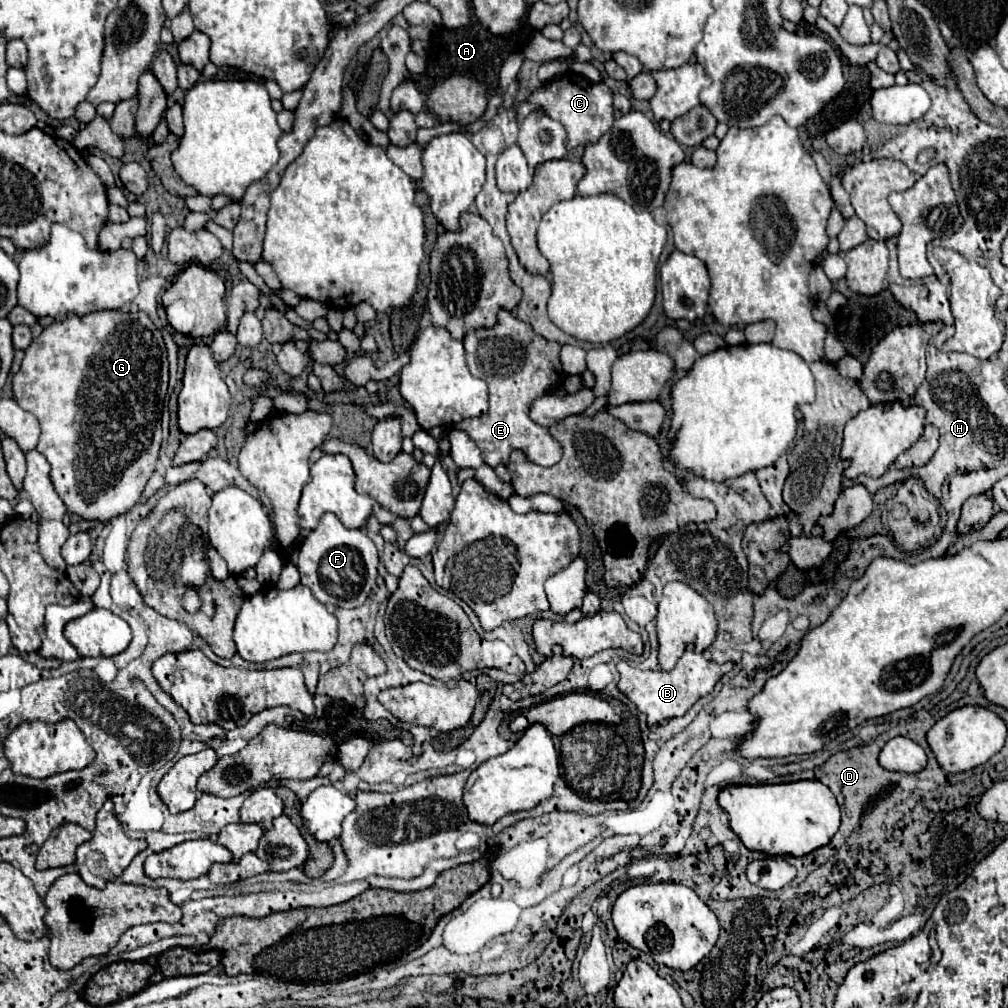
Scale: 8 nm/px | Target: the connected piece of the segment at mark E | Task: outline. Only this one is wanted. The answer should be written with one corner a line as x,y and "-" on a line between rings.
499,310
497,324
491,328
469,330
463,338
467,364
473,376
481,378
489,386
489,412
481,418
467,418
455,424
455,428
469,434
469,438
481,448
483,460
495,468
509,462
513,448
523,450
529,460
541,466
553,466
561,460
561,446
549,436
549,430
529,420
529,404
549,392
551,386
563,382
565,374
559,362
559,342
549,342
539,336
529,322
515,318
507,310

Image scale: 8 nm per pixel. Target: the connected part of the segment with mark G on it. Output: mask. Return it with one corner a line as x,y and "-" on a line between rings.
103,310
81,318
67,316
67,320
47,326
25,350
21,370
13,376
13,394
17,404
33,412
41,424
37,450
47,456
51,480
69,512
83,520
111,522
137,504
159,456
161,416
153,414
159,412
157,404
161,406
167,394
167,380
167,350
161,332
145,312

